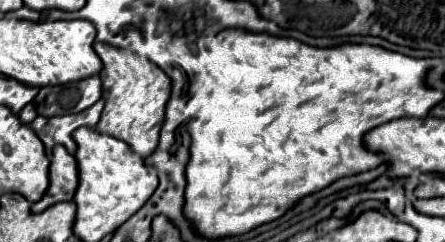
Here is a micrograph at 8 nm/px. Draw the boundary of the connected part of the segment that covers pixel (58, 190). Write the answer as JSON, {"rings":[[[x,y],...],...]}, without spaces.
{"rings":[[[54,147],[48,177],[50,185],[44,197],[32,203],[32,213],[42,213],[50,205],[60,201],[72,201],[74,197],[74,191],[78,187],[78,167],[76,159],[68,151],[64,151],[64,147]]]}

